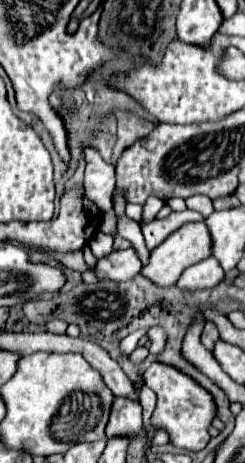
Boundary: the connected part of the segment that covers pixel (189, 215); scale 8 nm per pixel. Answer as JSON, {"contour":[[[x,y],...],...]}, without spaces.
{"contour":[[[185,210],[185,212],[173,212],[169,218],[165,220],[155,220],[149,224],[143,224],[143,236],[145,236],[145,244],[147,250],[153,250],[155,246],[159,246],[173,230],[177,230],[179,226],[183,226],[185,222],[195,222],[195,220],[203,220],[203,216],[199,212],[193,210]]]}

